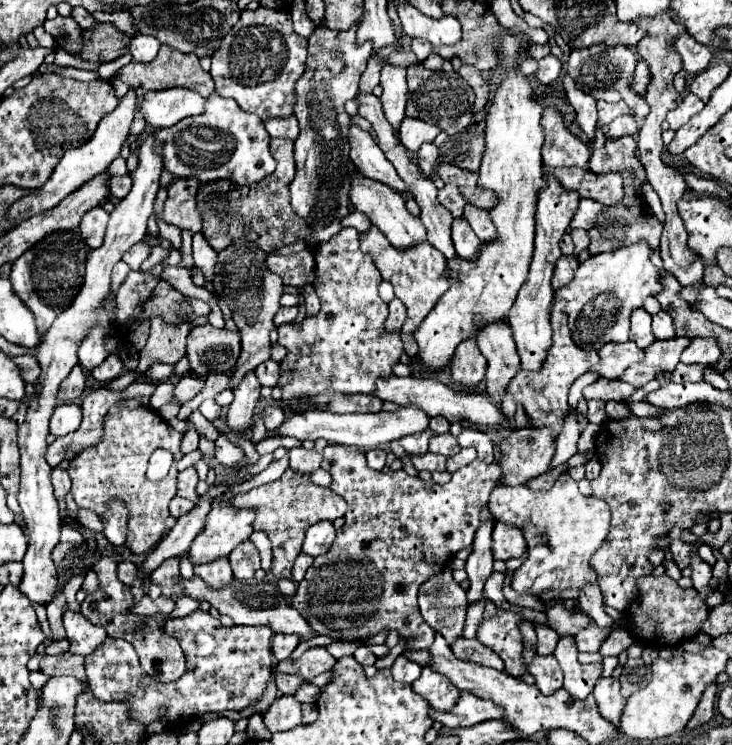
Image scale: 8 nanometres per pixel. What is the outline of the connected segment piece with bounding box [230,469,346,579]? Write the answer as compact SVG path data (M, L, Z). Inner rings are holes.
M288 469L278 481L272 481L268 485L260 485L246 493L234 495L230 503L232 503L232 507L238 507L238 509L254 509L254 513L256 513L254 529L266 533L268 539L272 541L272 553L274 553L272 575L278 579L292 577L292 565L302 549L306 527L310 527L318 521L324 521L324 519L334 521L346 513L346 501L342 497L338 497L328 487L314 485L308 475L296 473L292 469Z

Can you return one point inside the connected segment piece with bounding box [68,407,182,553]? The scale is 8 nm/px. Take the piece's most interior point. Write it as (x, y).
(116, 467)

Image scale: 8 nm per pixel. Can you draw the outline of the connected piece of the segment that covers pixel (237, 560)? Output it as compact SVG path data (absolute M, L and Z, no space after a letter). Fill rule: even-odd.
M244 541L242 545L238 545L230 557L228 557L234 577L240 581L248 581L254 577L254 571L260 569L260 557L256 547L252 545L252 541Z

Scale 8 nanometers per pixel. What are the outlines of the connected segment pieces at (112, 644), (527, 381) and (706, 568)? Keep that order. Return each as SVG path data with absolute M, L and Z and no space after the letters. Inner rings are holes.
M196 609L182 619L170 619L164 625L164 631L178 639L188 663L186 673L174 683L156 683L150 677L132 681L132 673L140 669L140 659L134 645L126 639L108 637L94 653L86 657L86 677L94 697L104 703L128 703L128 717L144 727L160 719L162 705L168 707L164 721L170 725L184 725L192 717L206 713L242 711L264 695L272 679L272 667L279 663L271 650L272 637L278 633L273 633L268 627L224 627L210 613Z
M554 301L552 307L552 347L548 349L548 355L542 363L540 371L522 371L518 373L510 385L508 385L508 395L502 399L502 413L512 417L516 405L522 405L526 409L526 415L530 419L532 427L550 427L554 431L554 435L560 433L562 429L562 421L568 413L568 389L572 387L572 383L586 373L592 365L598 363L598 353L590 353L584 351L582 347L574 345L572 337L570 337L570 329L568 329L568 321L566 321L566 313L562 313L564 301Z
M692 551L692 555L690 555L690 565L688 565L690 569L692 569L692 581L694 581L694 589L700 593L700 597L702 597L702 601L706 601L712 593L714 593L714 589L710 587L710 579L712 579L712 567L706 563L706 561L702 561L700 559L700 555L698 555L698 551Z

